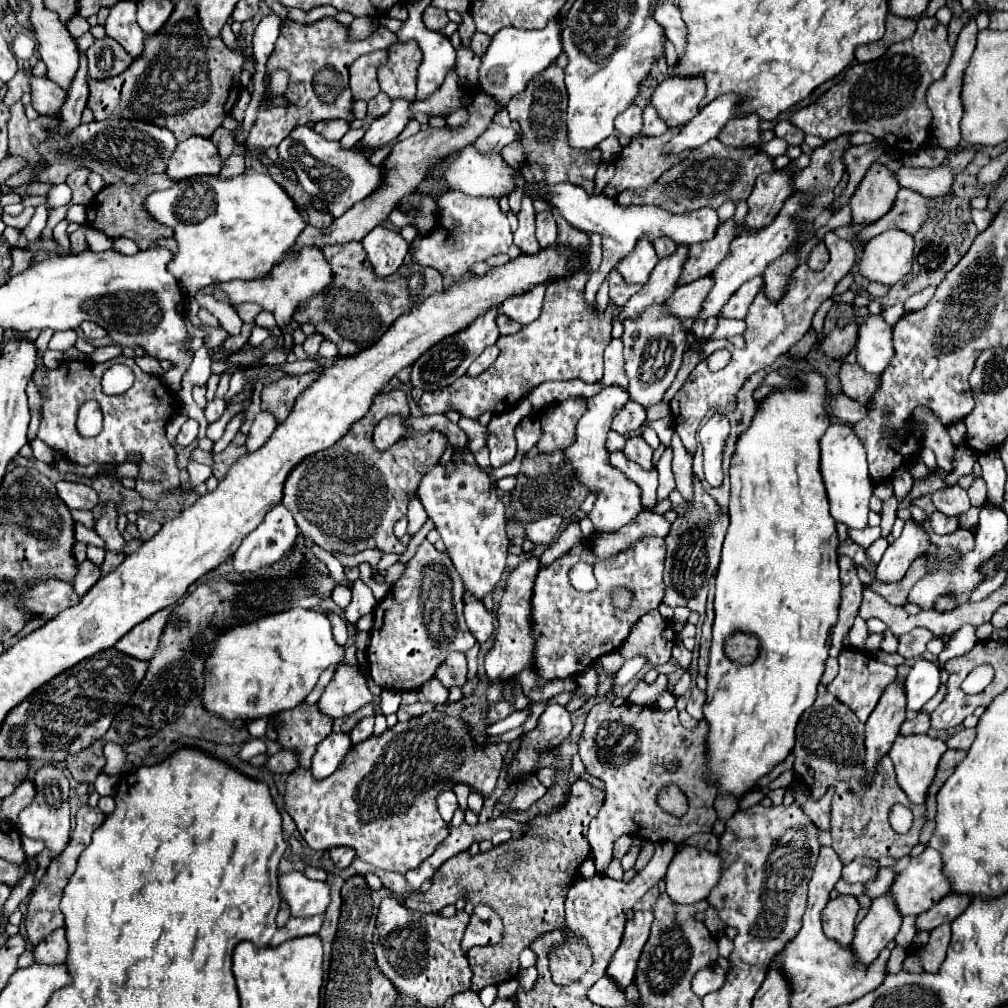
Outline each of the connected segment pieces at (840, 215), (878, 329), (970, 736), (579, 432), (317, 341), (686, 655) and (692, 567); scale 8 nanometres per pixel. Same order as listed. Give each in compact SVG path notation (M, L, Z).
M846 205L830 218L829 222L826 224L826 227L822 227L822 229L818 229L818 231L816 231L816 237L824 237L824 235L831 230L850 225L851 221L852 215L850 207L849 205Z
M880 315L862 321L856 343L856 359L864 371L884 371L894 357L892 327Z
M964 727L964 729L958 731L954 737L948 739L948 747L950 747L950 749L968 751L970 745L972 745L972 741L974 741L974 737L976 737L976 729L966 729L966 727Z
M618 385L606 387L598 395L588 399L588 411L580 419L580 425L576 427L576 441L566 447L564 459L570 463L574 477L580 485L584 485L590 493L596 493L594 509L590 511L590 519L596 527L596 531L618 531L626 523L630 523L640 511L640 487L636 487L634 481L630 481L620 469L610 465L610 453L606 449L606 435L610 431L612 419L618 415L618 411L628 403L630 395Z
M316 332L308 336L303 343L303 349L309 357L314 357L318 352L321 342L323 340L323 335Z
M676 641L676 647L674 647L674 651L672 651L672 657L674 657L676 663L678 663L680 667L684 667L684 669L688 669L690 663L692 663L692 651L688 651L682 641Z
M692 475L694 483L694 495L690 501L686 501L678 489L670 493L672 509L678 511L676 521L670 527L670 533L664 537L668 553L666 553L666 567L664 567L664 583L666 583L666 595L664 605L678 607L684 605L694 613L704 615L706 613L706 595L708 595L708 581L714 577L718 565L720 565L720 551L722 541L728 529L728 515L724 515L722 507L712 499L698 475Z

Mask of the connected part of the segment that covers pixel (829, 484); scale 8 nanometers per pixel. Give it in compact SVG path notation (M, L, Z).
M832 423L826 429L824 437L820 439L820 473L824 477L832 517L846 523L850 529L864 529L868 525L868 501L872 497L874 485L868 473L866 451L860 437L856 437L852 425Z

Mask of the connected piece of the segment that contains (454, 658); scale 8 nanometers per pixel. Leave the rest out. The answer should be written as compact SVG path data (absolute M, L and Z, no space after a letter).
M450 653L446 663L436 673L436 677L442 681L444 687L450 689L454 685L462 687L466 683L466 673L468 673L468 665L464 653Z

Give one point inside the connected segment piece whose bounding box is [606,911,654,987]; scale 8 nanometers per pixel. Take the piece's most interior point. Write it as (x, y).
(623, 966)

